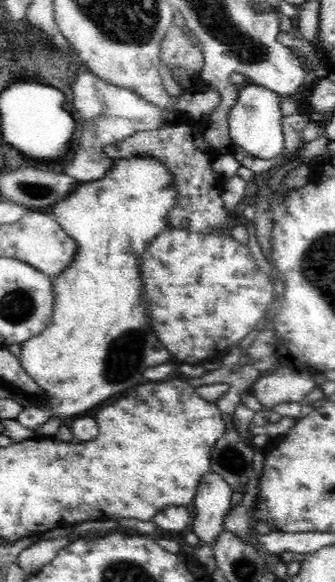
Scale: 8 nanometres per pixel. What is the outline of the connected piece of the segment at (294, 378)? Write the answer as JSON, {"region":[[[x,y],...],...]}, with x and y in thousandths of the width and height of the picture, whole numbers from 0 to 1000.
{"region":[[[839,629],[809,643],[779,644],[755,660],[755,677],[785,694],[788,703],[809,704],[818,696],[839,691],[904,691],[910,682],[946,663],[952,662],[940,658],[928,644],[913,646],[872,629]]]}

